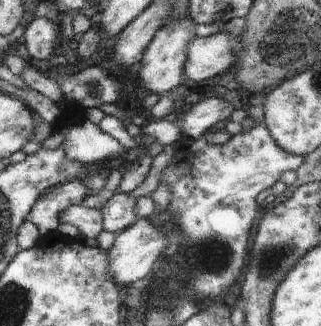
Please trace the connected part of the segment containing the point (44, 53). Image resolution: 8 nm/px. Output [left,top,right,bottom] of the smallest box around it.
[23,17,60,59]

